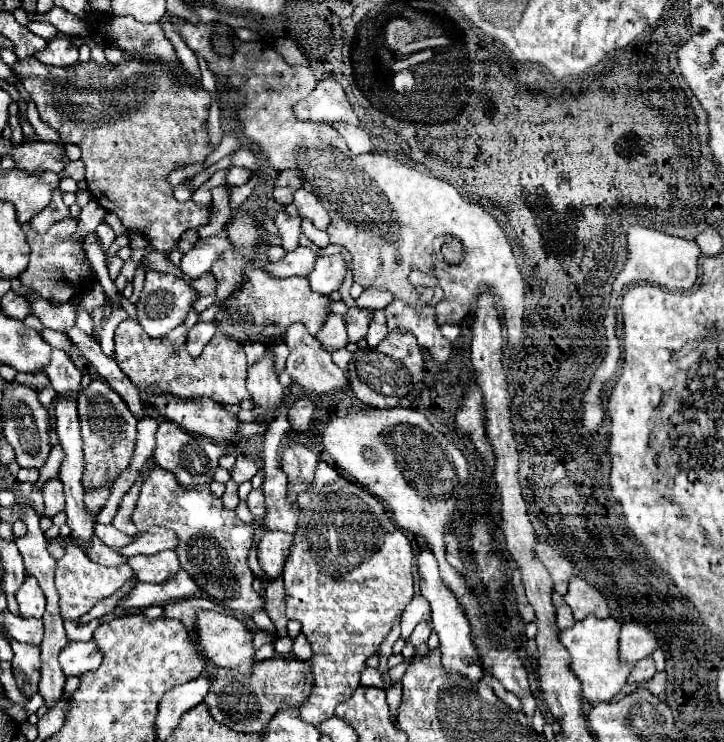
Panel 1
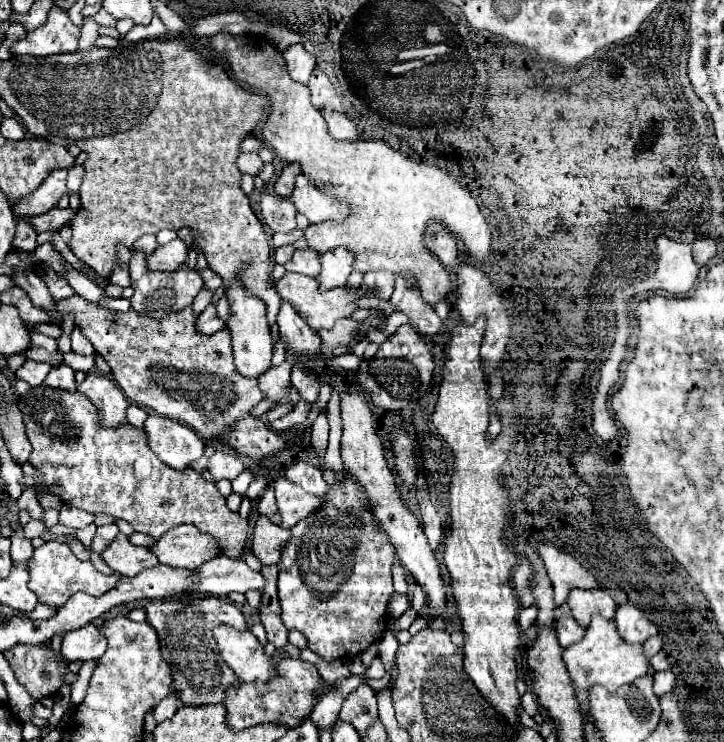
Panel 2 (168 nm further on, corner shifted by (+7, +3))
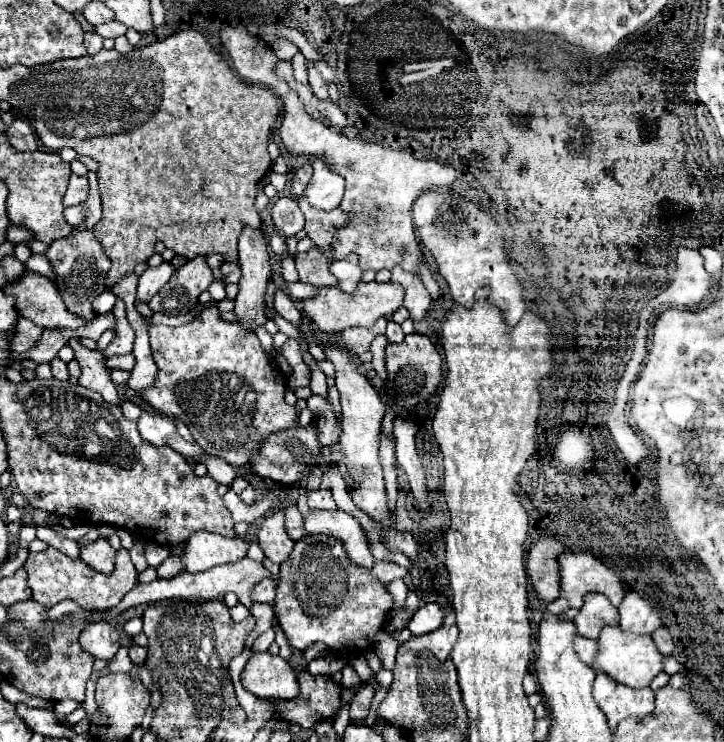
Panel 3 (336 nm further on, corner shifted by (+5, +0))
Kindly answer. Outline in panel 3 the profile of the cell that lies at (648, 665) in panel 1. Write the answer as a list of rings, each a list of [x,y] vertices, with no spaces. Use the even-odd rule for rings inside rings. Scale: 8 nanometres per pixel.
[[[659,628],[659,630],[655,630],[655,634],[653,634],[653,642],[655,642],[657,650],[659,650],[663,656],[669,656],[669,654],[673,652],[673,648],[675,648],[673,638],[671,638],[671,634],[669,634],[667,628]]]

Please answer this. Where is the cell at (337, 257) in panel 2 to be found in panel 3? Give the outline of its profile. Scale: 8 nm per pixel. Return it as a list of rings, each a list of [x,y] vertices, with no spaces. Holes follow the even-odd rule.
[[[349,254],[347,260],[333,260],[331,272],[339,280],[339,288],[343,292],[353,294],[361,282],[361,268],[357,264],[357,254]]]

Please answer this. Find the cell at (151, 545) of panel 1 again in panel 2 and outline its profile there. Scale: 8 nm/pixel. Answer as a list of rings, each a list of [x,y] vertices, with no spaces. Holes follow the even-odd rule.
[[[193,525],[171,527],[161,539],[149,547],[159,563],[169,567],[193,569],[219,555],[219,547],[213,537],[197,531]]]

